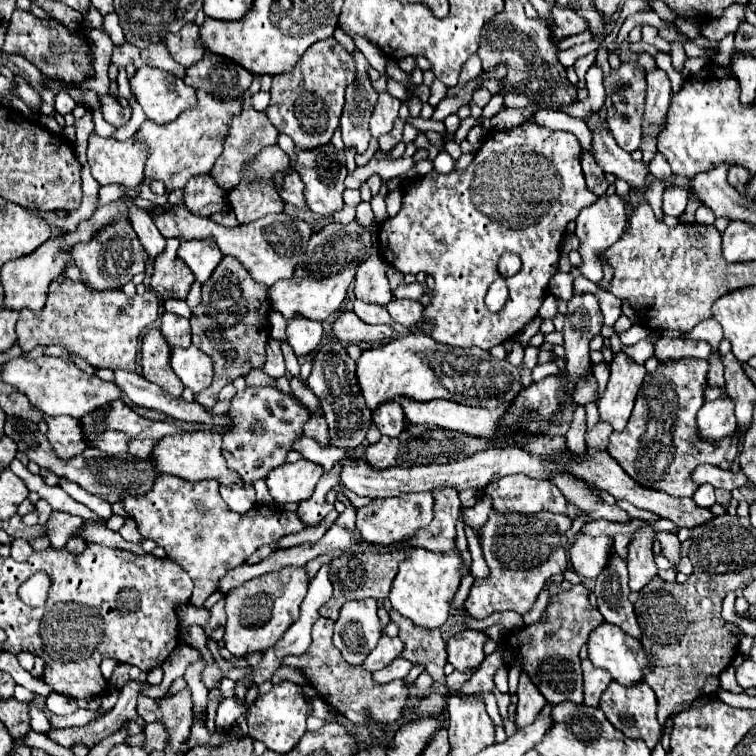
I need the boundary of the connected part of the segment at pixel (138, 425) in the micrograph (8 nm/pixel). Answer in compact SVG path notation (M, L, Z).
M123 400L111 402L111 412L109 412L109 418L107 418L105 422L107 422L107 428L121 430L121 432L129 434L131 438L137 436L139 432L143 432L145 428L149 428L149 426L155 424L153 420L147 420L147 418L139 416L139 414L137 414L131 406L127 406Z

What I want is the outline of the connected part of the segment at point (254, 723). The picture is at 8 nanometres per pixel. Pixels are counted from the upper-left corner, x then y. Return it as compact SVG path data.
M283 680L283 682L275 684L267 694L259 694L257 700L249 706L249 712L247 712L249 736L253 740L261 740L273 752L285 754L305 734L307 716L309 716L309 706L301 694L301 688L289 680Z

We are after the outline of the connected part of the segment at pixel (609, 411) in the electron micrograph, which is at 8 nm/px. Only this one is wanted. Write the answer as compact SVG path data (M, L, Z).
M623 352L615 354L611 362L611 378L607 390L597 404L599 418L603 422L609 422L613 426L613 432L621 432L627 426L643 378L645 368L641 364L635 364Z

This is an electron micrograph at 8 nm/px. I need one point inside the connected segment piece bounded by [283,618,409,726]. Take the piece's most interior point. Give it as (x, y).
(349, 689)

